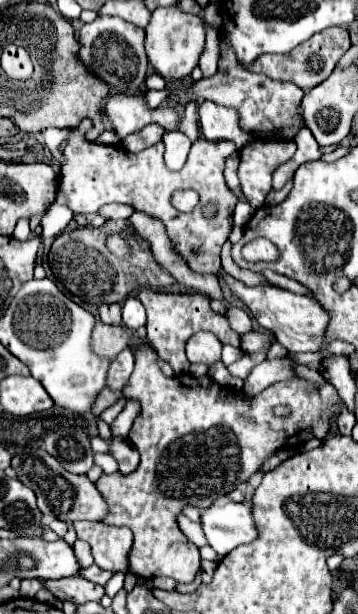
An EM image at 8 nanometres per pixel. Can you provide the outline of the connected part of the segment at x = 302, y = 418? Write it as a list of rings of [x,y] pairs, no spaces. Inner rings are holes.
[[[141,337],[133,345],[133,355],[135,369],[127,385],[123,387],[123,395],[141,403],[141,413],[133,421],[133,427],[127,435],[141,453],[141,463],[129,475],[101,475],[97,479],[95,485],[109,505],[109,513],[103,517],[101,523],[125,525],[133,531],[133,547],[129,551],[131,573],[141,579],[163,575],[175,579],[177,583],[191,583],[201,567],[201,557],[197,545],[193,545],[177,525],[177,515],[183,511],[183,507],[195,505],[199,509],[207,509],[211,501],[231,493],[235,487],[245,483],[253,473],[259,471],[259,467],[263,467],[263,463],[275,451],[279,451],[279,447],[289,447],[289,441],[295,441],[295,437],[297,441],[299,437],[301,441],[309,441],[313,437],[323,439],[331,429],[331,419],[335,419],[339,413],[339,401],[333,405],[323,405],[319,385],[301,377],[273,383],[255,397],[233,393],[235,389],[223,387],[213,379],[209,381],[207,377],[165,377],[157,365],[159,357],[155,355],[151,343],[147,343],[147,337]],[[277,405],[291,407],[291,417],[277,419],[273,415],[273,407]]]

